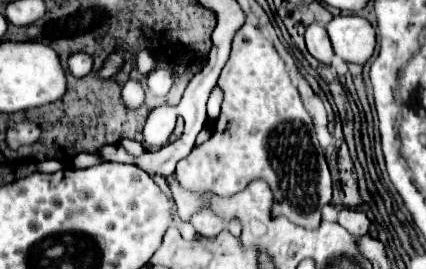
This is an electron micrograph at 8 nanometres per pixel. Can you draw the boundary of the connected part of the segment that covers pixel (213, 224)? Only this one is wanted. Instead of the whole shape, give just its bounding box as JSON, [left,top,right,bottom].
[190,209,222,237]

